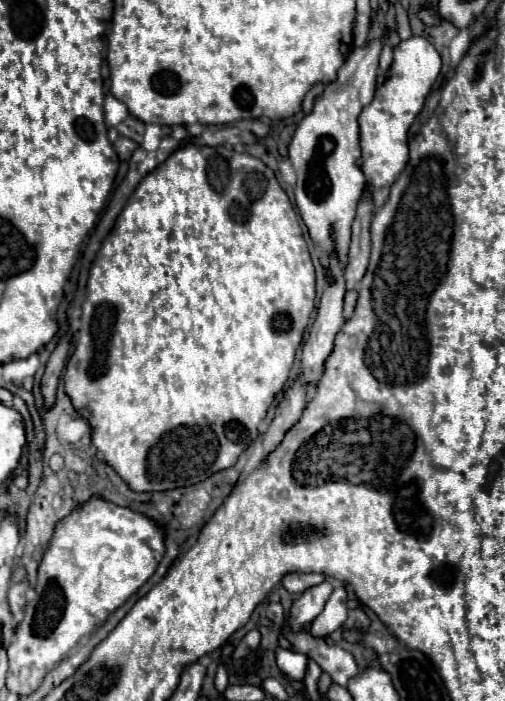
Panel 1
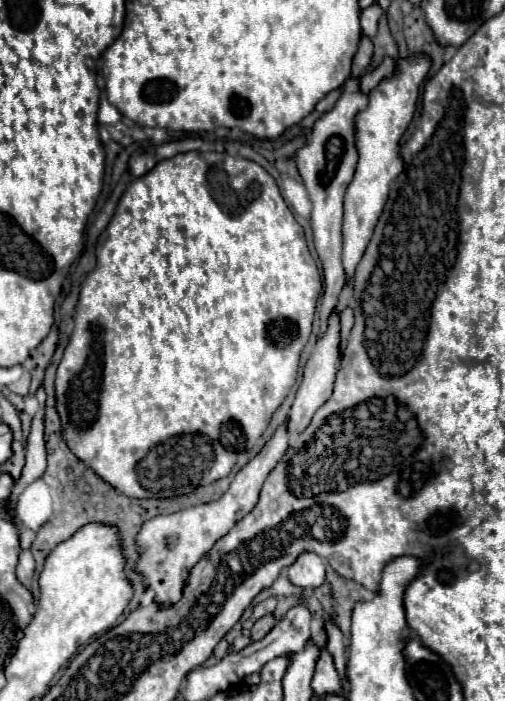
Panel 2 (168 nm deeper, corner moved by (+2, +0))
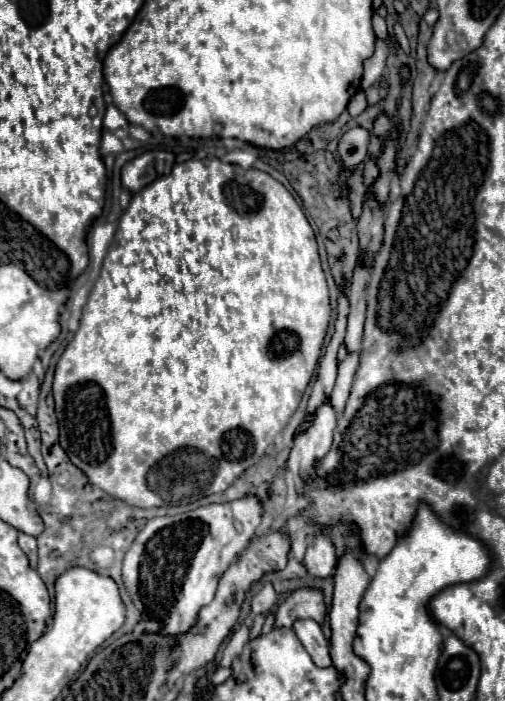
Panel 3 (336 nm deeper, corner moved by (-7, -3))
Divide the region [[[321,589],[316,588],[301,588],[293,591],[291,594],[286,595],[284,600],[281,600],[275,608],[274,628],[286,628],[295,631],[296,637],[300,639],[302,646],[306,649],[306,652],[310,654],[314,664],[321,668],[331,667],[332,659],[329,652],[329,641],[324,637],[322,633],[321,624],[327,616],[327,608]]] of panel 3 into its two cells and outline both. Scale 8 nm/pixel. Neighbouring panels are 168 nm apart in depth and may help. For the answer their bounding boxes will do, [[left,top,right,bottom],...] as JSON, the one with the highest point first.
[[274,588,327,629],[293,619,333,667]]

